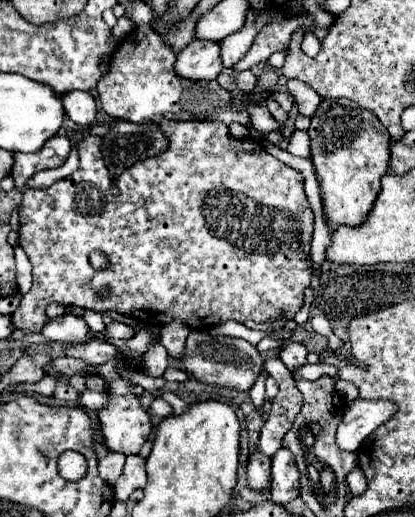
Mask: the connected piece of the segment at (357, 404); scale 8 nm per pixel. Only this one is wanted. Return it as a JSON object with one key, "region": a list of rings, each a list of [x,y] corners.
{"region":[[[357,398],[345,404],[343,420],[337,428],[337,444],[343,450],[355,452],[359,444],[381,424],[397,412],[393,400],[365,400]]]}

